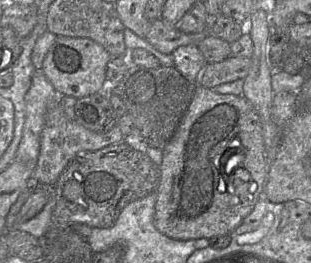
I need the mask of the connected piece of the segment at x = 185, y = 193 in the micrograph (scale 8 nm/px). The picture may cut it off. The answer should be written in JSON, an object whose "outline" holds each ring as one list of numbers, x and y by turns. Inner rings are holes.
{"outline":[[198,86,192,103,188,109,184,120,179,129,172,138,172,140,165,146,163,151,163,159,160,165,161,180,156,189,156,203,155,203,155,225,163,234,177,239,188,240,196,238,210,239,215,236,229,235,252,211,254,205,260,198,263,198,263,188,267,179,270,164,268,164,268,157,266,153,263,126,259,114,255,107,244,97,240,95,221,94,215,92,213,89],[232,154,240,154,243,157,243,168,235,170,235,172,227,175,225,173,225,165,231,158]]}

